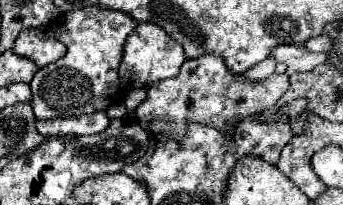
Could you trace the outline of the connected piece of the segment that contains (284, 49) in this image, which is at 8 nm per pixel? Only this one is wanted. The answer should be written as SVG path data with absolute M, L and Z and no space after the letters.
M275 46L271 50L271 56L277 62L285 62L287 64L286 73L291 76L295 72L309 72L313 70L317 64L323 64L327 60L325 52L309 52L303 46Z

